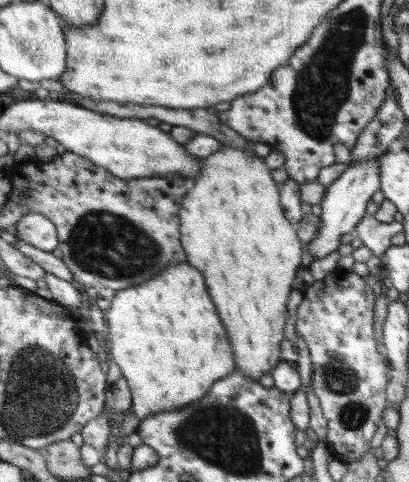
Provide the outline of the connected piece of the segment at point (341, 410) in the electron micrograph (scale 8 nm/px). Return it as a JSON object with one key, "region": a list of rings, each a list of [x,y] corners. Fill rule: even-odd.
{"region":[[[336,269],[324,279],[314,280],[303,292],[302,302],[296,311],[296,335],[308,345],[312,361],[311,387],[320,401],[322,413],[327,419],[327,440],[335,460],[350,464],[370,451],[370,440],[382,423],[382,411],[387,405],[385,390],[391,382],[391,365],[386,355],[379,352],[374,332],[375,294],[362,276],[352,270]]]}

